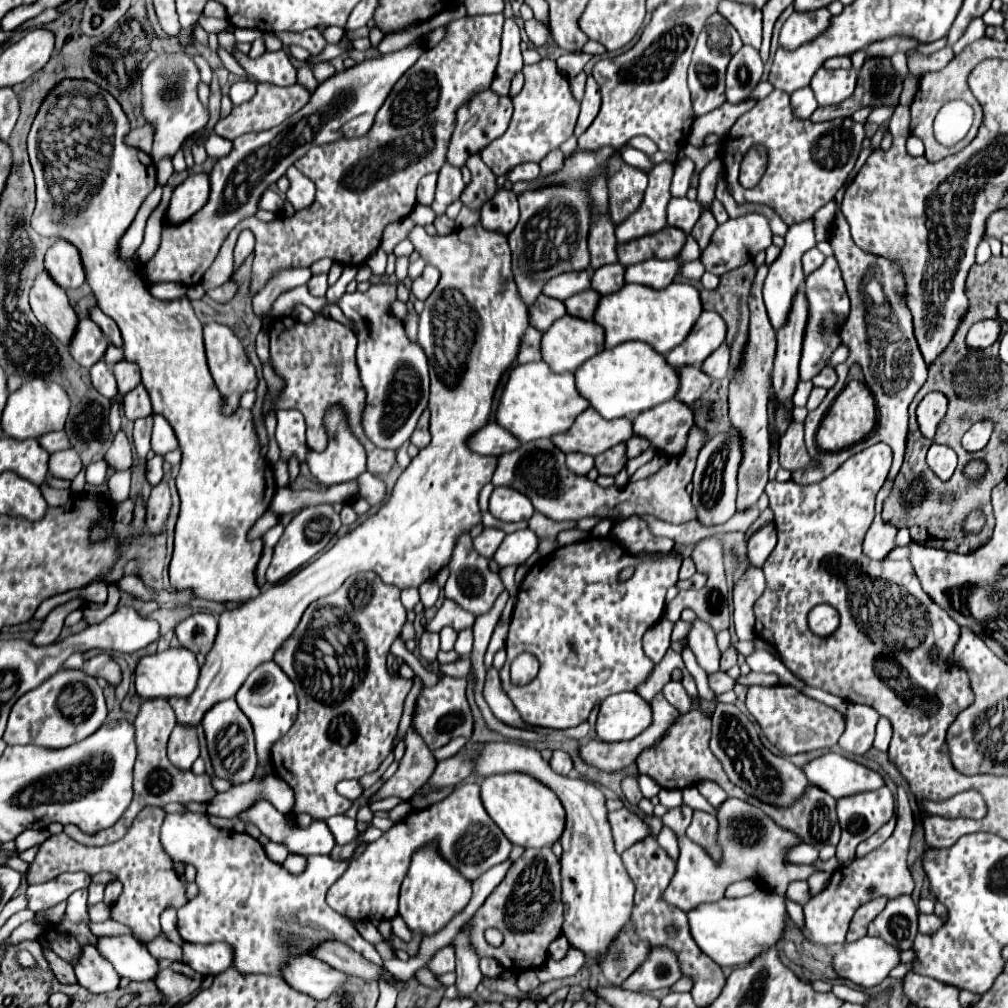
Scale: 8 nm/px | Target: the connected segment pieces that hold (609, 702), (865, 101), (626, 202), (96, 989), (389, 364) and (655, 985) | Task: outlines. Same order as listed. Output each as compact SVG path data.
M617 693L605 699L597 717L597 737L601 741L625 741L637 737L651 725L651 705L637 695Z
M867 59L859 71L857 87L853 97L843 101L841 105L833 107L817 107L811 115L811 123L823 123L835 117L851 117L855 109L865 105L879 107L879 105L895 105L899 101L901 81L895 75L889 59Z
M615 155L609 161L607 185L609 185L609 211L613 223L617 225L639 207L643 191L647 187L647 175L645 171L637 171L635 167L625 165Z
M87 947L79 957L79 963L73 967L81 987L93 993L109 993L119 987L119 975L113 965L97 953L97 949Z
M387 283L371 285L365 293L345 293L339 301L357 335L357 367L367 391L363 427L377 447L387 449L409 441L429 399L427 355L417 341L409 339L403 321L393 313L393 301L397 301L397 285Z
M653 949L649 959L621 985L625 991L655 991L681 979L677 957L667 949Z

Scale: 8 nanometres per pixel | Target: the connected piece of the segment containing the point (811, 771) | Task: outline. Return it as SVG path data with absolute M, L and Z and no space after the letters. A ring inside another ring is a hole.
M827 753L807 763L803 771L809 783L821 787L835 799L873 791L877 787L885 787L885 781L877 771L863 767L837 753Z

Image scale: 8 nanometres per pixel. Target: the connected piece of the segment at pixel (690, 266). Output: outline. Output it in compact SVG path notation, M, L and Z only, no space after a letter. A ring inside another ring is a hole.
M695 259L695 261L685 261L685 263L681 263L681 275L683 275L683 277L687 277L687 279L699 281L703 273L705 273L705 267L703 267L703 263L701 263L699 259Z

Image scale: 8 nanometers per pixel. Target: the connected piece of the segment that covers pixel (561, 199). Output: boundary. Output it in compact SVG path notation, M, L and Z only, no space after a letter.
M577 183L567 187L547 187L519 195L521 219L507 235L513 255L513 275L519 295L527 307L533 307L541 287L561 271L579 271L589 267L589 199Z

